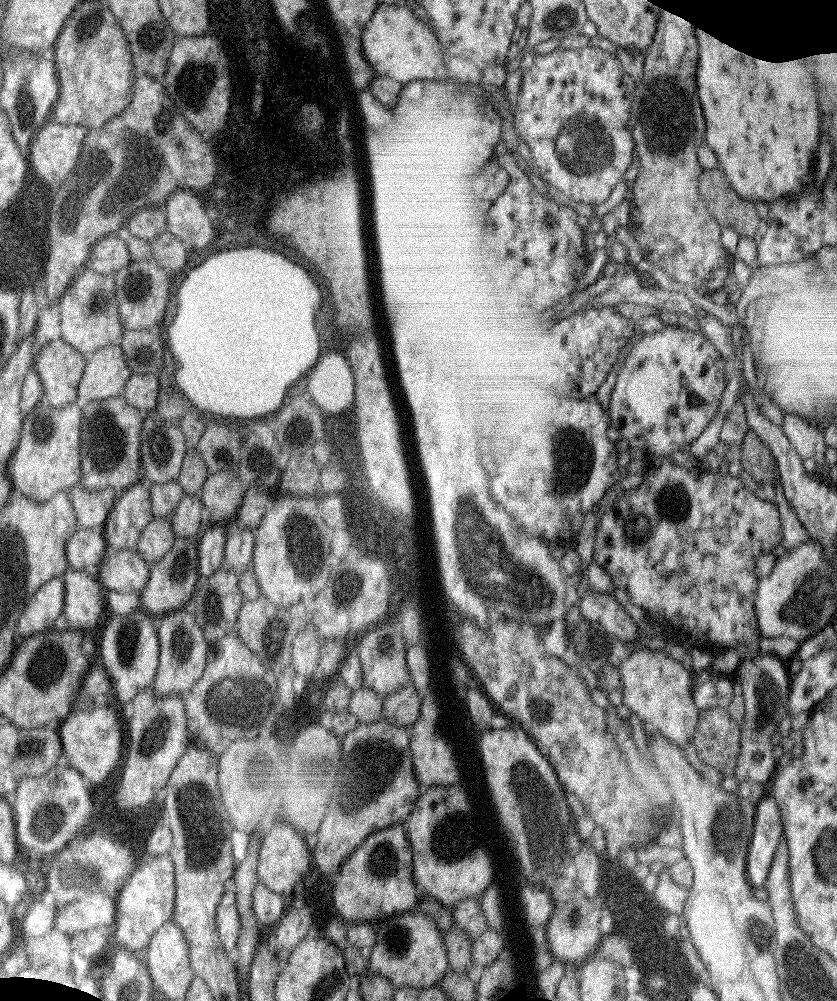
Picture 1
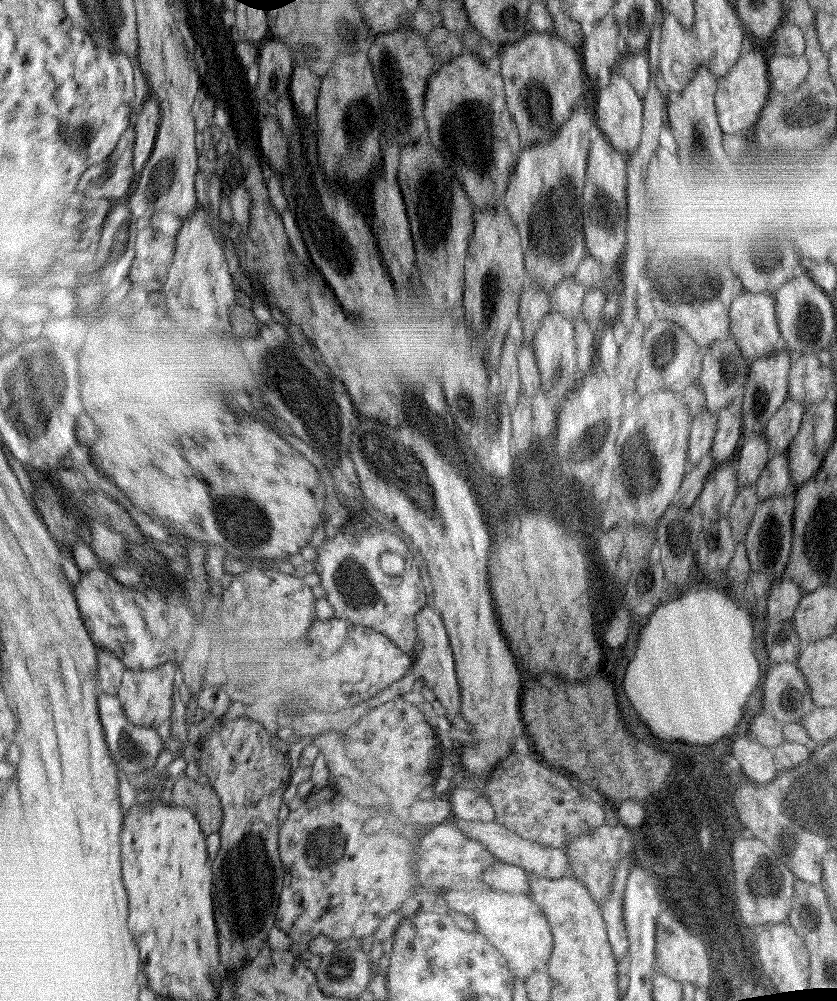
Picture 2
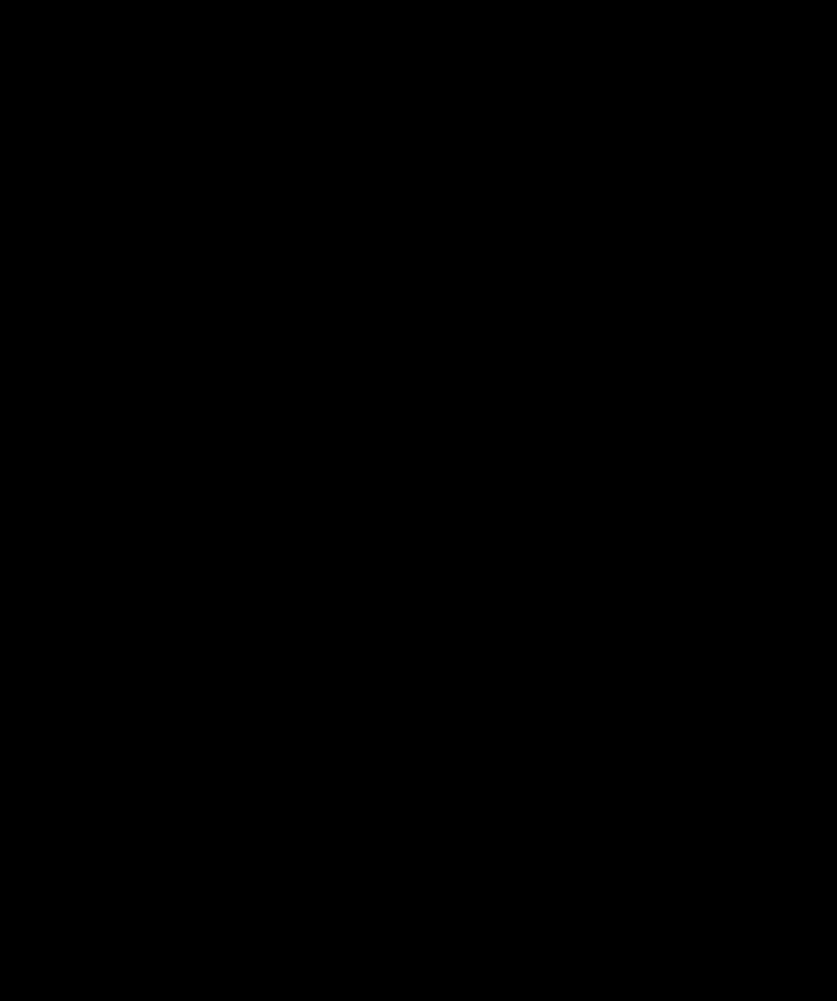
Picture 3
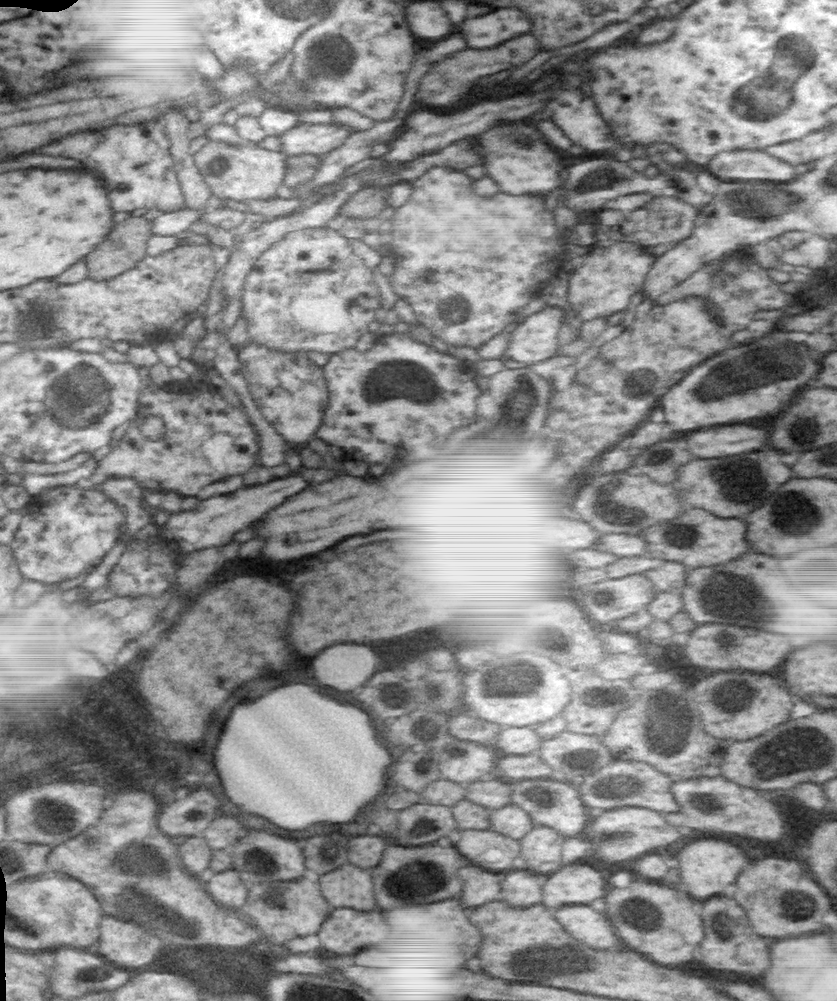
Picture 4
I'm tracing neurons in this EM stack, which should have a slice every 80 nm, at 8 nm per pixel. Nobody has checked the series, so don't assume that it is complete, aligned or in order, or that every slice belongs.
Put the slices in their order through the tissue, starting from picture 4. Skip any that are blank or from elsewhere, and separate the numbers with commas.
4, 1, 2

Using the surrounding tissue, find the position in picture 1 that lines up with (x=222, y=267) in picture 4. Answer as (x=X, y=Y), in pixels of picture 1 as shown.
(x=700, y=302)

